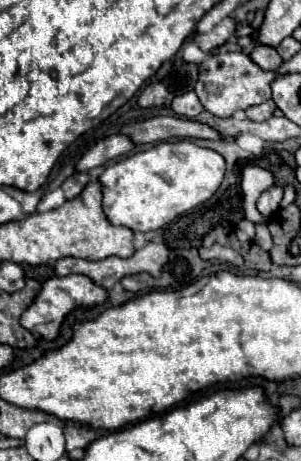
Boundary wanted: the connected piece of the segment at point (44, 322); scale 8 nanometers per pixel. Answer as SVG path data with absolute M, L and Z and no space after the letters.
M67 275L67 277L52 276L41 284L39 293L35 295L35 301L23 311L21 315L21 325L31 331L37 333L45 339L55 339L59 333L59 325L63 323L65 315L69 311L73 311L75 307L87 307L87 305L99 305L107 299L107 291L103 287L97 287L89 277L83 275Z

